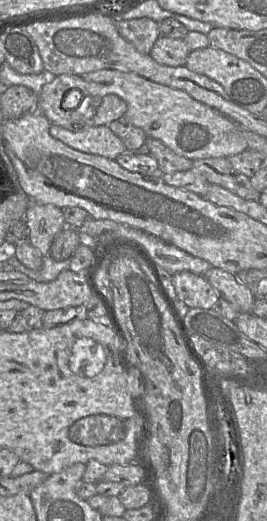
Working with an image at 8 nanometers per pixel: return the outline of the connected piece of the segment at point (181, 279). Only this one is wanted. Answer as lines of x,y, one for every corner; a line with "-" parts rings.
182,271
172,275
172,283
183,308
211,309
219,299
218,291
204,276

